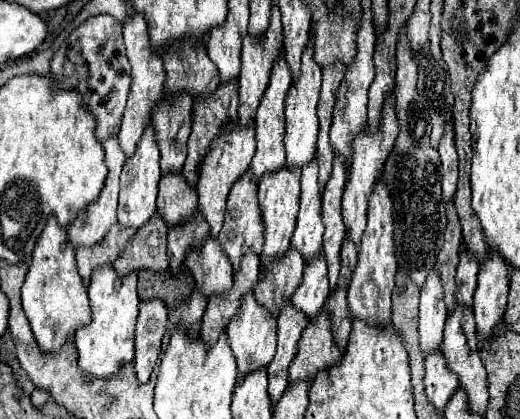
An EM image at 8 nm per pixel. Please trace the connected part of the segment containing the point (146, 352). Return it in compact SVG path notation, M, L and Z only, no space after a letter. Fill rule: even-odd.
M159 300L141 302L135 330L135 360L133 360L139 384L149 382L149 376L161 352L165 328L167 328L165 306Z

